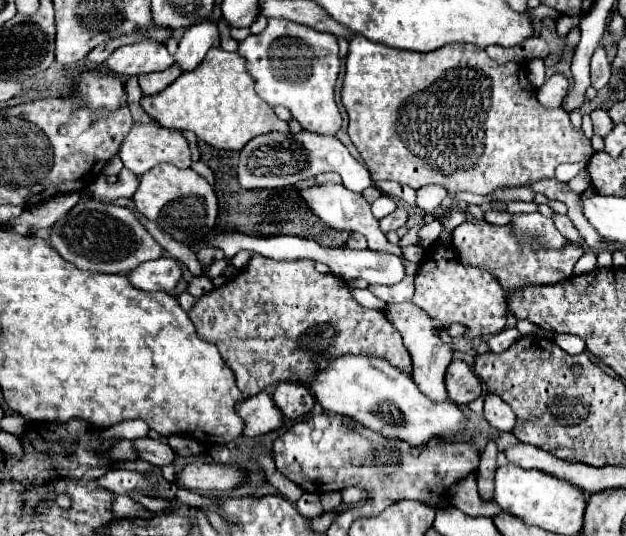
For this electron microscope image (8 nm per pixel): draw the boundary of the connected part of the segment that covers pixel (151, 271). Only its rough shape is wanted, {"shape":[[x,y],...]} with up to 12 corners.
{"shape":[[171,256],[137,266],[127,278],[139,290],[171,292],[181,268]]}

